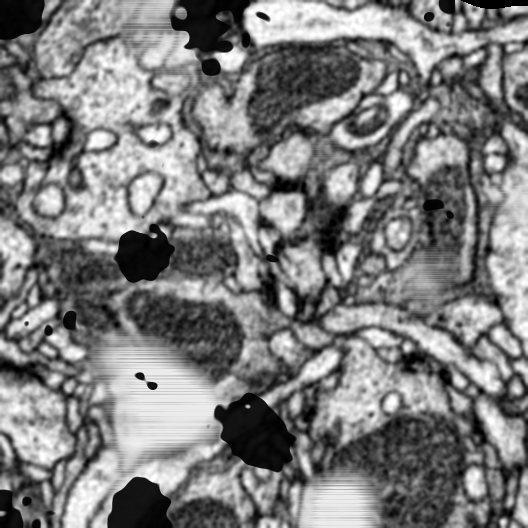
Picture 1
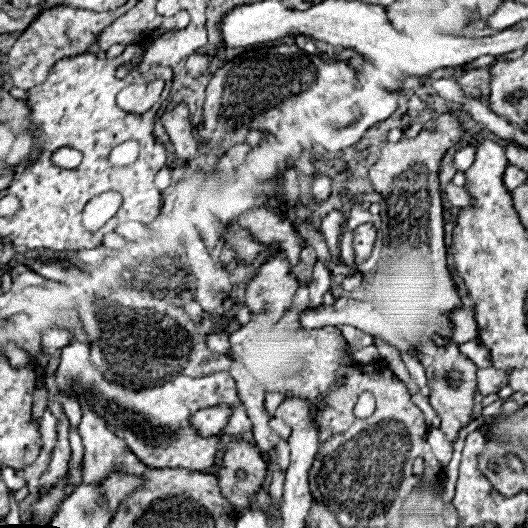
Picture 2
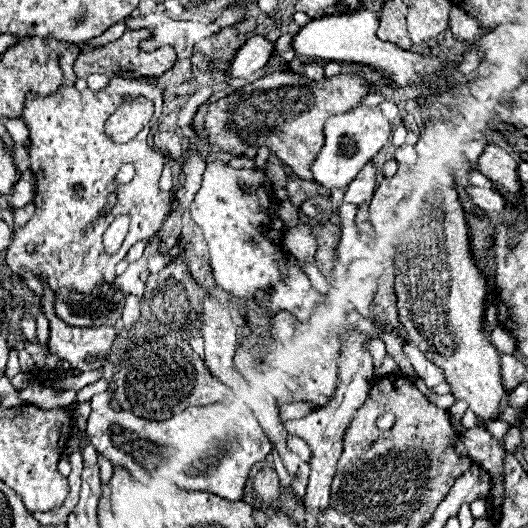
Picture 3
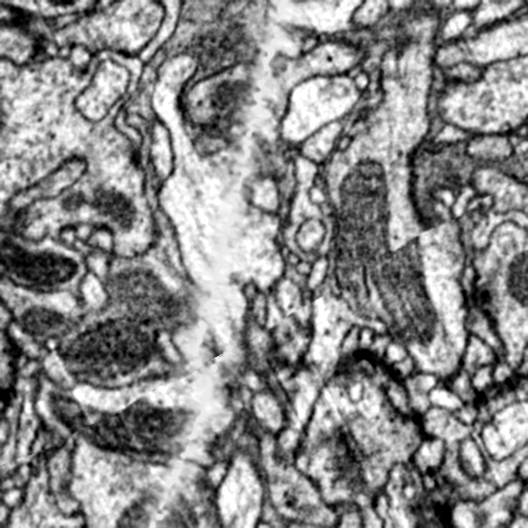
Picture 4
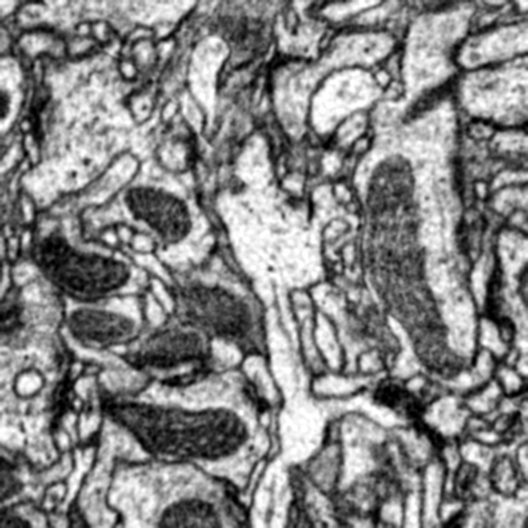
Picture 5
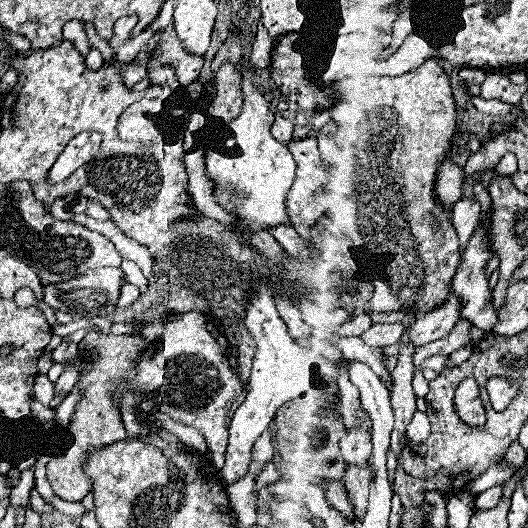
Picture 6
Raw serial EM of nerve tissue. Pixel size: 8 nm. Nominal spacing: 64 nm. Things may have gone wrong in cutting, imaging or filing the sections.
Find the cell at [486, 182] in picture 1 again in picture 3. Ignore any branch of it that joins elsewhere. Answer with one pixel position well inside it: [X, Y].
[489, 200]

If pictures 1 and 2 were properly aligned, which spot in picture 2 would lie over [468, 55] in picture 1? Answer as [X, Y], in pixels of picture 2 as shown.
[460, 63]

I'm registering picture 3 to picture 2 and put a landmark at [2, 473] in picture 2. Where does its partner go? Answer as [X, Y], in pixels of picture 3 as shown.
[31, 518]

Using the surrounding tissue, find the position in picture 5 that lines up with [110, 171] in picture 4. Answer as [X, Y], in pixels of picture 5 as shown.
[158, 175]

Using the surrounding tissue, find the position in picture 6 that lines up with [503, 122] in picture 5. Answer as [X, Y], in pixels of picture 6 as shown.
[493, 69]

